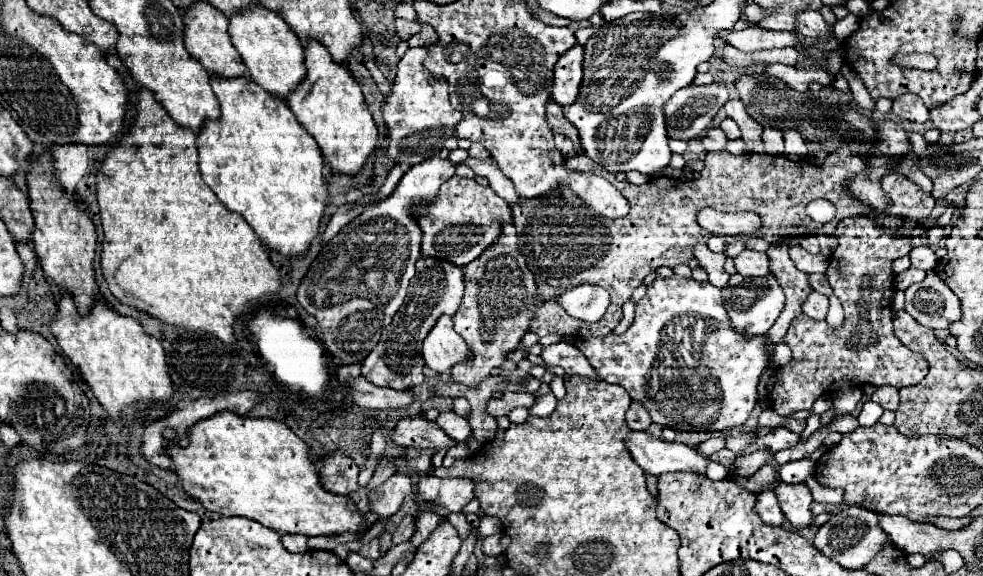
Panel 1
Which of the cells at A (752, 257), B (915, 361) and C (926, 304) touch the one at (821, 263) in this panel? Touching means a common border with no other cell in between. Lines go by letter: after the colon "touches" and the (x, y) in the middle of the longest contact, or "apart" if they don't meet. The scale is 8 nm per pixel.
A: apart
B: touches (828, 265)
C: apart

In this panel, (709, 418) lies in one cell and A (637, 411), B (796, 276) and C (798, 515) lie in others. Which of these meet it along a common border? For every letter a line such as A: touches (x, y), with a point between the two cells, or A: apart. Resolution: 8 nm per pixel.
A: touches (645, 409)
B: touches (765, 348)
C: apart

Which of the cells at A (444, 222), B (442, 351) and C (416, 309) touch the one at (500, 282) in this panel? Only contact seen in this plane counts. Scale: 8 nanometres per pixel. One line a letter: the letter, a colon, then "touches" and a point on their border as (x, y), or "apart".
A: touches (491, 243)
B: touches (465, 343)
C: touches (463, 292)

